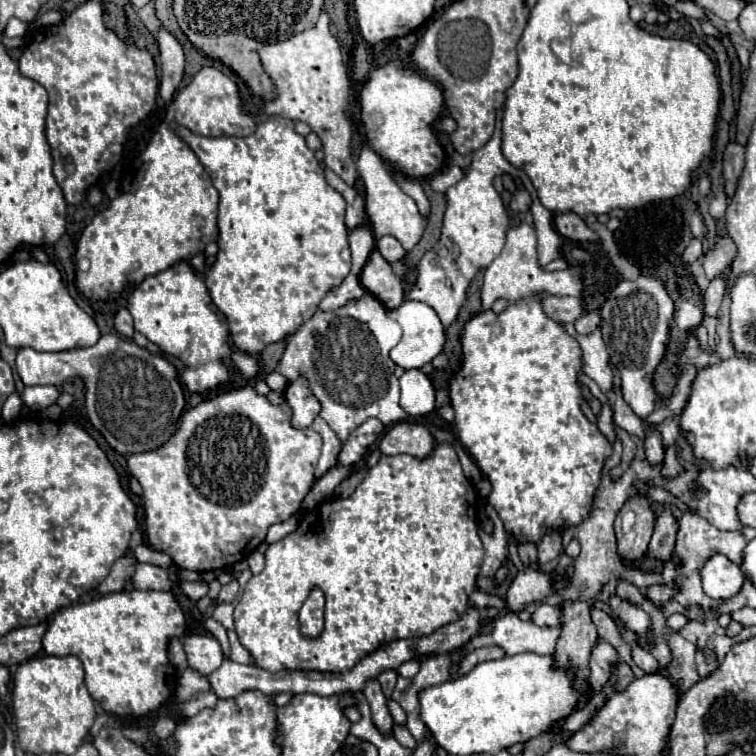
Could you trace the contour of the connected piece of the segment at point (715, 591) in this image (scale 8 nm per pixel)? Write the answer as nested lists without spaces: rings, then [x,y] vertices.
[[[722,554],[712,556],[702,568],[702,586],[710,598],[730,600],[742,590],[742,584],[744,574],[740,566]]]

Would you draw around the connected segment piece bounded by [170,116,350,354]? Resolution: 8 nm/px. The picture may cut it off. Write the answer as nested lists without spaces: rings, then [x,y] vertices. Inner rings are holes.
[[[270,116],[268,122],[258,124],[258,130],[246,138],[204,138],[180,124],[172,124],[170,128],[196,152],[220,194],[218,254],[204,278],[210,298],[226,316],[236,348],[248,354],[260,354],[268,344],[294,334],[314,314],[326,292],[338,286],[350,272],[348,228],[344,224],[346,200],[336,190],[330,190],[322,166],[306,146],[304,136],[296,134],[290,118]]]

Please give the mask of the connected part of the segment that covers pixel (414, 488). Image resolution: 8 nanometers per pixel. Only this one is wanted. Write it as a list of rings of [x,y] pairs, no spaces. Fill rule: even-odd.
[[[438,444],[438,448],[432,452],[432,456],[428,456],[424,460],[418,460],[414,456],[408,456],[408,454],[382,456],[380,462],[368,470],[366,478],[362,480],[362,484],[356,488],[356,492],[352,496],[328,500],[320,506],[320,512],[326,514],[328,522],[312,522],[314,526],[310,528],[310,532],[312,532],[310,536],[290,538],[289,535],[268,546],[266,568],[248,580],[242,597],[234,610],[234,630],[238,634],[240,644],[252,654],[256,666],[270,670],[270,672],[278,672],[278,670],[348,672],[364,656],[374,654],[380,646],[384,646],[392,640],[422,638],[422,636],[432,634],[434,630],[446,626],[446,622],[454,622],[454,618],[458,618],[458,614],[462,614],[462,610],[466,610],[468,598],[476,590],[476,578],[478,578],[478,572],[480,572],[480,566],[484,560],[484,546],[482,546],[482,540],[480,540],[478,528],[476,528],[476,502],[478,502],[478,496],[462,472],[458,454],[448,444]],[[312,588],[320,588],[324,594],[324,600],[326,600],[326,604],[324,604],[324,630],[318,638],[308,638],[308,636],[300,634],[300,624],[298,623],[299,610],[306,602],[306,598],[310,596]]]

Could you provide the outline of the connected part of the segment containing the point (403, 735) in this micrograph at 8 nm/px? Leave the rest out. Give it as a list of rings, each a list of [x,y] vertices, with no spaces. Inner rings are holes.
[[[394,726],[394,738],[404,746],[404,748],[416,748],[416,740],[412,738],[412,734],[404,728],[404,726]]]

